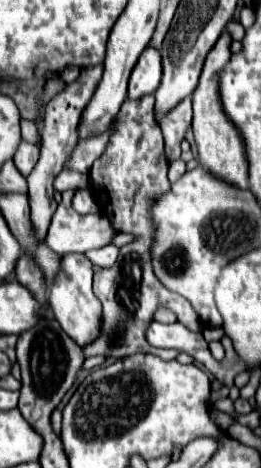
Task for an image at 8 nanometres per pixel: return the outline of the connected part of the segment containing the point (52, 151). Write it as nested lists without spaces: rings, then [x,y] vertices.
[[[92,65],[88,69],[82,69],[80,77],[74,83],[66,85],[66,89],[60,91],[56,97],[52,97],[52,101],[44,109],[44,129],[42,129],[42,145],[40,145],[42,153],[40,153],[40,161],[36,163],[34,171],[28,175],[28,199],[30,199],[30,209],[32,209],[32,223],[34,223],[36,237],[40,237],[40,239],[46,237],[52,213],[56,211],[52,183],[54,183],[56,175],[64,169],[66,159],[70,157],[74,145],[78,143],[76,129],[80,123],[80,115],[100,83],[102,69],[104,69],[104,65]]]

